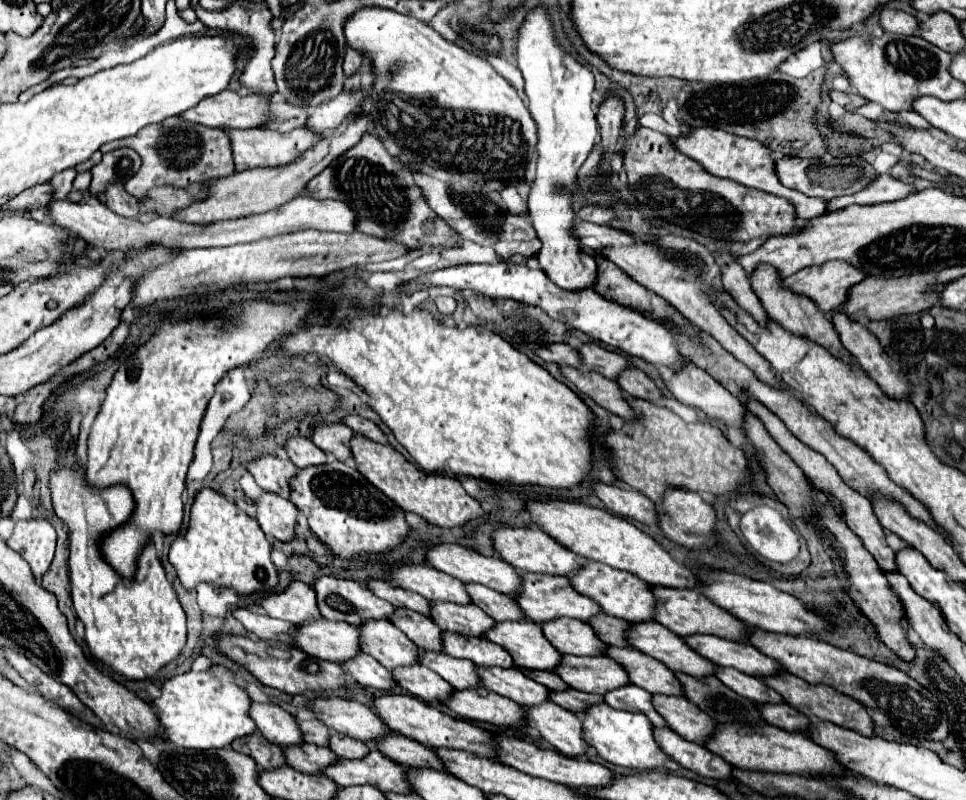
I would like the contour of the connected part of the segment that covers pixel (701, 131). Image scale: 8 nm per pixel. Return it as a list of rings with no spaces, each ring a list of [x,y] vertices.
[[[688,128],[686,134],[680,134],[678,138],[672,138],[672,144],[674,144],[676,150],[680,150],[688,158],[692,158],[700,166],[704,166],[704,170],[708,170],[712,176],[728,178],[728,180],[734,180],[738,184],[788,198],[796,206],[796,214],[802,220],[812,220],[812,218],[824,214],[824,208],[826,208],[824,200],[804,196],[802,192],[790,190],[790,188],[780,184],[780,180],[774,172],[774,158],[770,156],[770,150],[764,144],[760,144],[758,140],[732,136],[732,134],[728,134],[724,130],[718,130],[718,128]]]

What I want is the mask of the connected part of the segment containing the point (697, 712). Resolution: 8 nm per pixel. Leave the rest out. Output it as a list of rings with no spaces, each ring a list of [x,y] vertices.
[[[656,694],[652,702],[656,710],[664,716],[668,726],[682,738],[696,744],[704,744],[708,734],[712,736],[712,726],[716,726],[716,722],[708,718],[704,710],[696,708],[696,704],[692,704],[688,698]]]

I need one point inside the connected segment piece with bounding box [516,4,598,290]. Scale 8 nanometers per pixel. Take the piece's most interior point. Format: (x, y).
(559, 89)

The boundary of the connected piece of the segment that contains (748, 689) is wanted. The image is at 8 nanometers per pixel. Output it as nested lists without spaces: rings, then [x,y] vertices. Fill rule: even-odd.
[[[716,668],[716,678],[720,678],[728,688],[732,688],[736,694],[756,702],[756,704],[782,704],[782,696],[768,688],[760,678],[748,676],[744,672],[738,672],[734,668]]]

